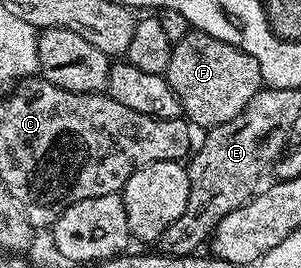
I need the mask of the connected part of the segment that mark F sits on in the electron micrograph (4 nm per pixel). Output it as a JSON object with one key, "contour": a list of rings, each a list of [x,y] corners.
{"contour":[[[192,30],[170,49],[168,70],[164,73],[182,107],[182,116],[191,125],[199,124],[202,130],[232,122],[262,87],[262,75],[256,58],[244,54],[220,38]]]}

